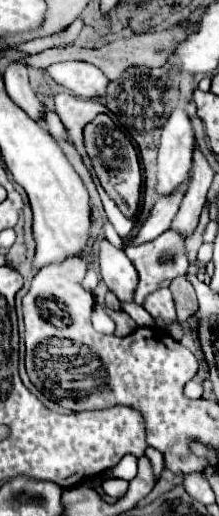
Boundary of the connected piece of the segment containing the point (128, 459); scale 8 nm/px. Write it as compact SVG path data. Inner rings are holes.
M124 455L120 459L120 463L116 465L116 469L112 471L112 477L120 477L120 479L134 479L136 477L136 457L134 455Z

